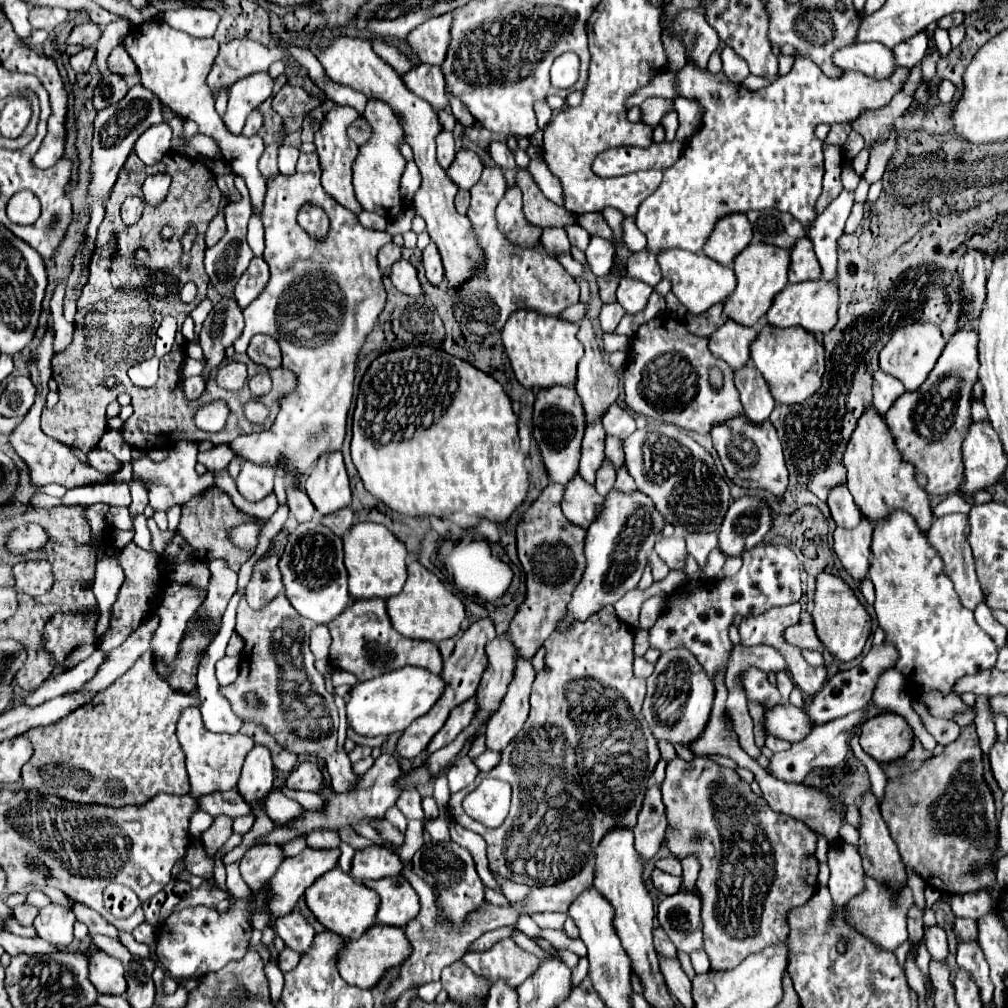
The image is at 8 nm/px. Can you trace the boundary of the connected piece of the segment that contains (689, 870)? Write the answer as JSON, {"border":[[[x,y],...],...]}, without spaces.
{"border":[[[687,859],[687,861],[681,861],[683,863],[683,891],[687,891],[687,893],[697,893],[697,885],[695,885],[695,881],[697,881],[697,873],[699,873],[699,865],[695,865],[695,859]]]}

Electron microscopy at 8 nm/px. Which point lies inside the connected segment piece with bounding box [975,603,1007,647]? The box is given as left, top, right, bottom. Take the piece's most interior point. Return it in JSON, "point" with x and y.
{"point":[984,617]}

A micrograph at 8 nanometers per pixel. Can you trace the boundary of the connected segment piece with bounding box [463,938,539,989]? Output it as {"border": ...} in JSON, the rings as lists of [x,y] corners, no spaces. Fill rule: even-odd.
{"border":[[[511,938],[498,941],[489,950],[463,955],[463,963],[475,975],[485,977],[489,987],[497,981],[505,981],[511,989],[517,989],[535,969],[539,969],[539,959],[525,953]]]}

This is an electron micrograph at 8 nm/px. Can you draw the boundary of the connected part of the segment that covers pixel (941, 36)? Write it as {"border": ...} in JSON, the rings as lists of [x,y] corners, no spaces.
{"border":[[[937,29],[935,31],[935,41],[937,41],[937,47],[939,47],[939,55],[941,57],[947,57],[951,53],[951,41],[949,41],[949,35],[945,29]]]}

